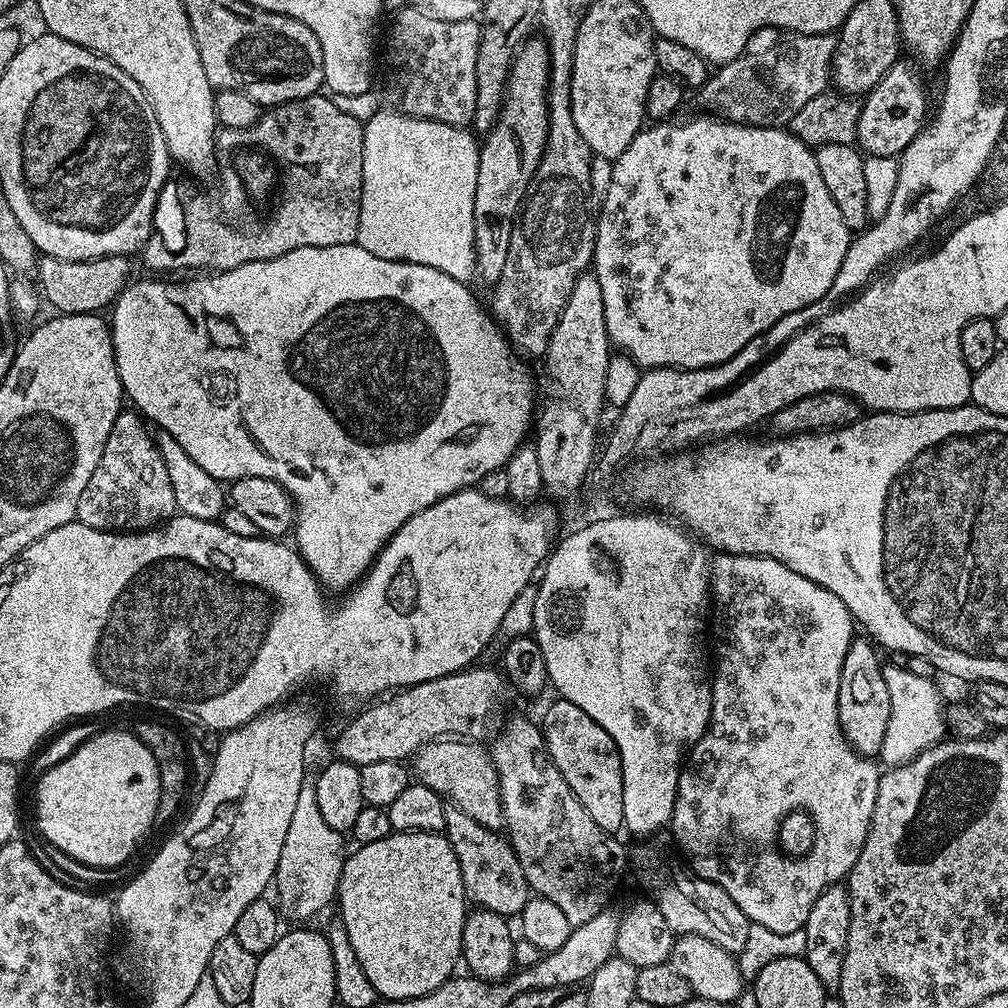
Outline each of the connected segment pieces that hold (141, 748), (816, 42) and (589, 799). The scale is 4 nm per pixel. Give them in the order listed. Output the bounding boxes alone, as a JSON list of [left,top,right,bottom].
[[36,731,160,868],[698,32,836,128],[542,698,624,834]]

